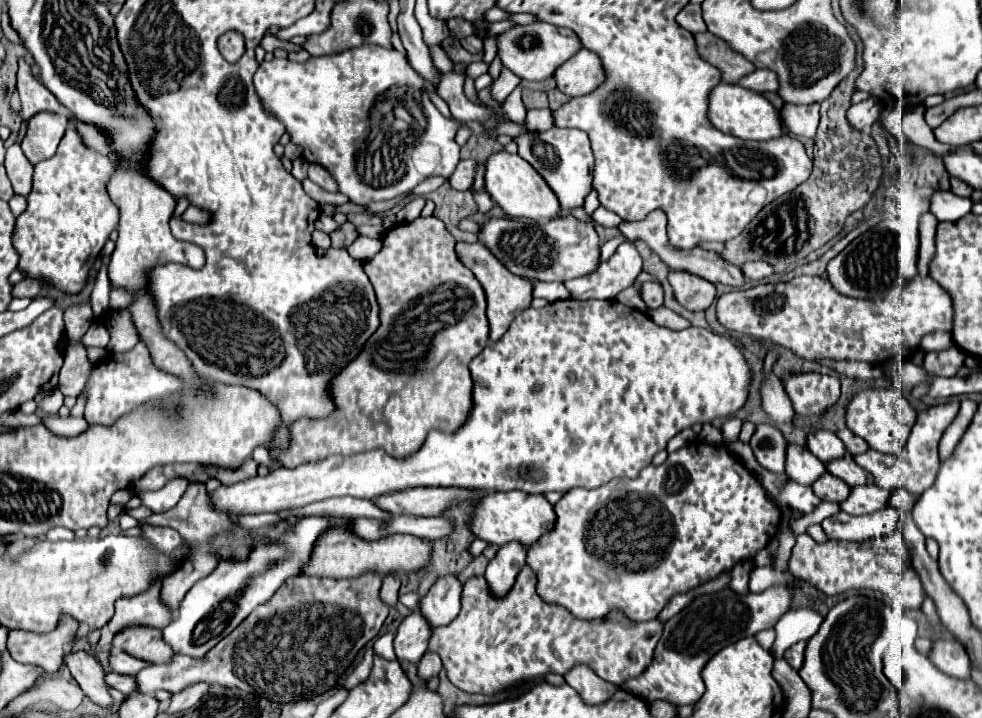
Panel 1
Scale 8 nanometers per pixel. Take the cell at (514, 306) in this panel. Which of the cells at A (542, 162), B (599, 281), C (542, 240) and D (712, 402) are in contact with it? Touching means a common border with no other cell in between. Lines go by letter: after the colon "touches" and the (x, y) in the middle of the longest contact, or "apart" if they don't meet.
A: apart
B: apart
C: touches (500, 262)
D: touches (509, 325)

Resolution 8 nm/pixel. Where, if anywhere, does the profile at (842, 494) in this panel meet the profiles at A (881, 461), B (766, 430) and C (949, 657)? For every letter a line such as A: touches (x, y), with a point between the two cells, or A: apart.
A: apart
B: apart
C: apart

